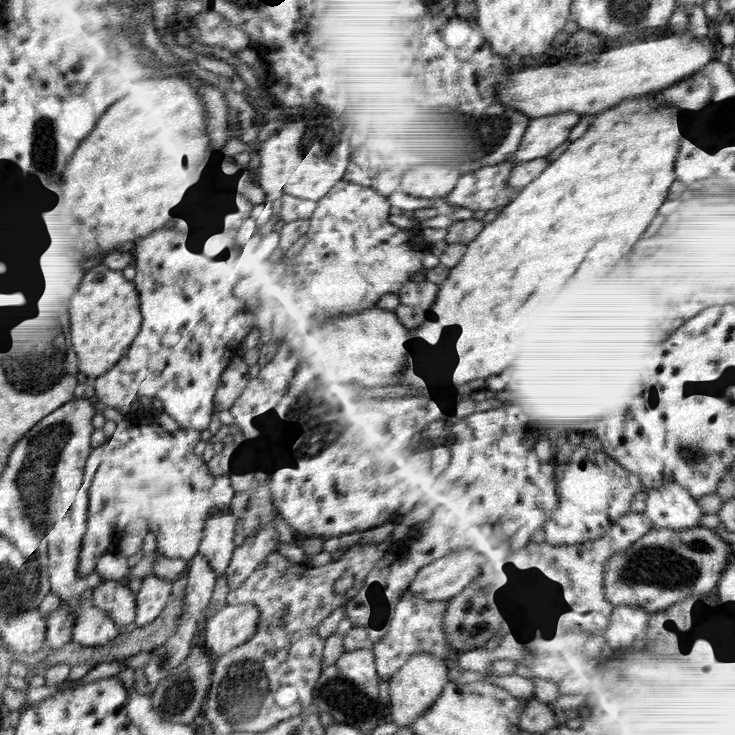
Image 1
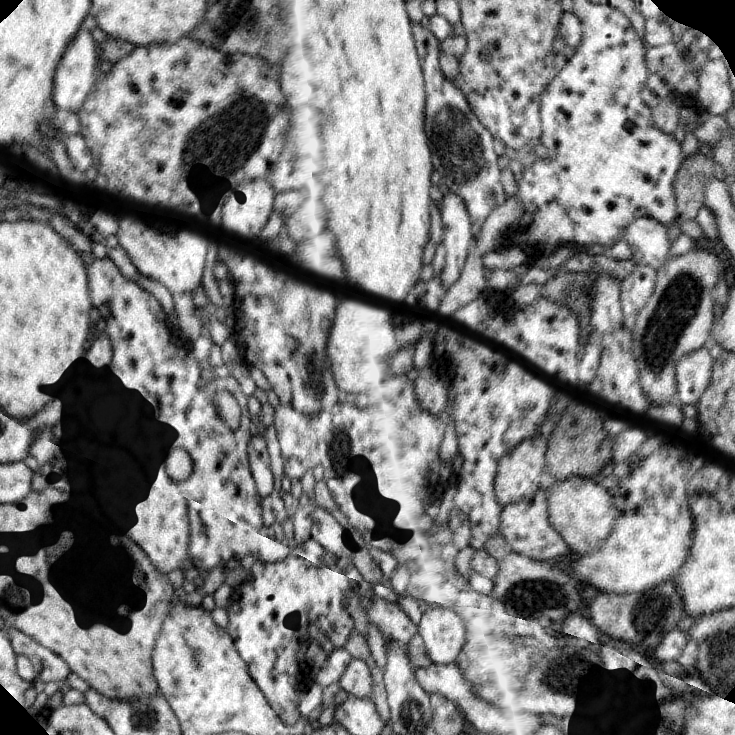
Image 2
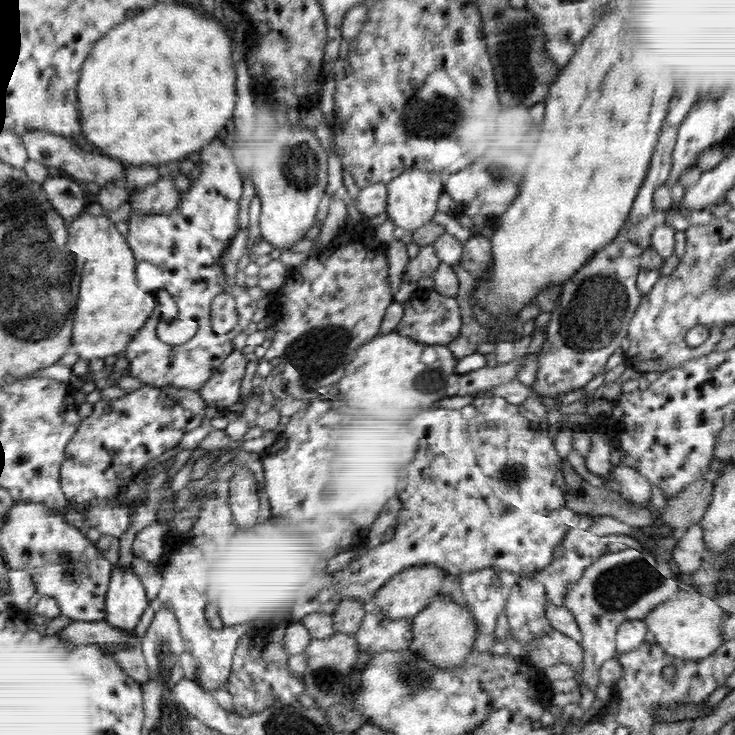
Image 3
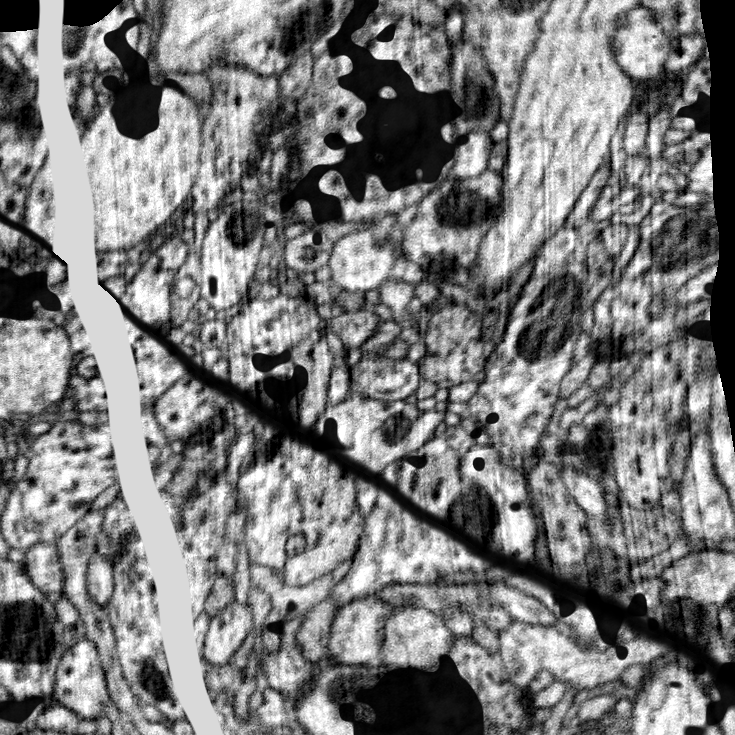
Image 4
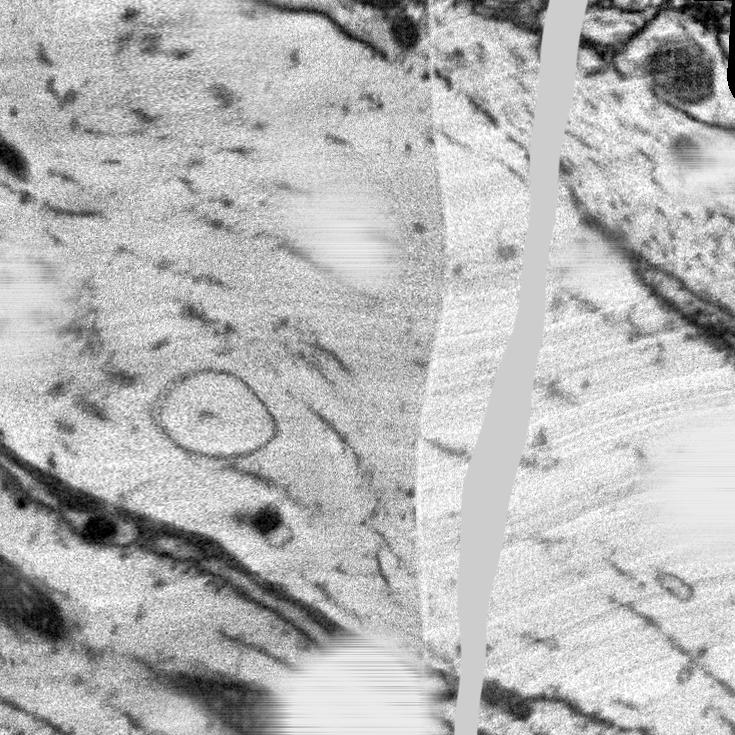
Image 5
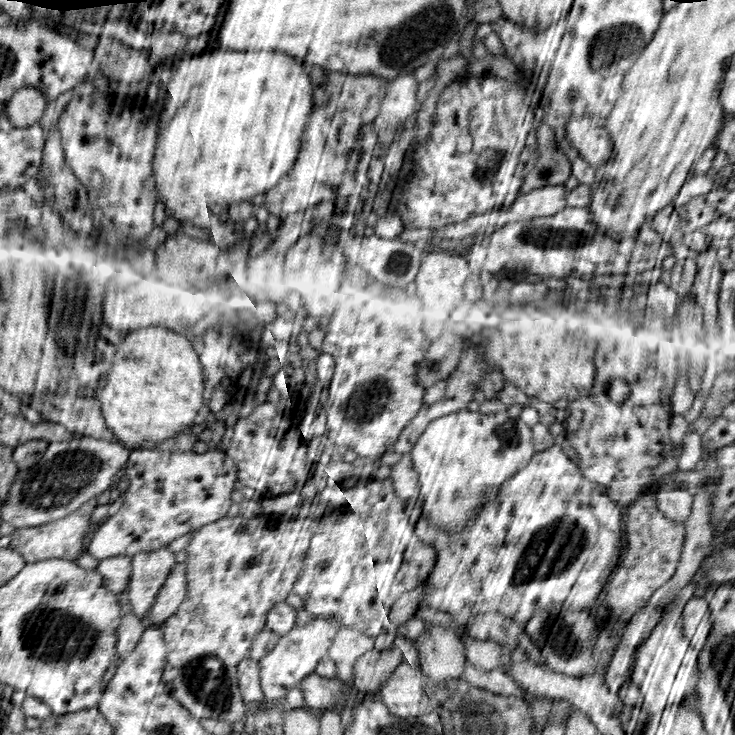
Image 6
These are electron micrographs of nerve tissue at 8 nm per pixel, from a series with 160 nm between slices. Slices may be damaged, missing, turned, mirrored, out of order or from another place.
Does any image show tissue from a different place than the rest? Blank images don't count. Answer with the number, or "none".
5

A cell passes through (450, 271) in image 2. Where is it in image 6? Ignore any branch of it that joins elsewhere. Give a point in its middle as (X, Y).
(463, 458)

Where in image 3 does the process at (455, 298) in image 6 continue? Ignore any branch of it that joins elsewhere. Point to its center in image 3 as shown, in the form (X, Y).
(412, 199)

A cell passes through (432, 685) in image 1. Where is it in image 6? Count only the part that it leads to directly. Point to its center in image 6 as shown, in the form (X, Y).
(442, 654)

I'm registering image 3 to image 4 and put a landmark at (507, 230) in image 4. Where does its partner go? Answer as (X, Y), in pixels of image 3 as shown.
(548, 208)

